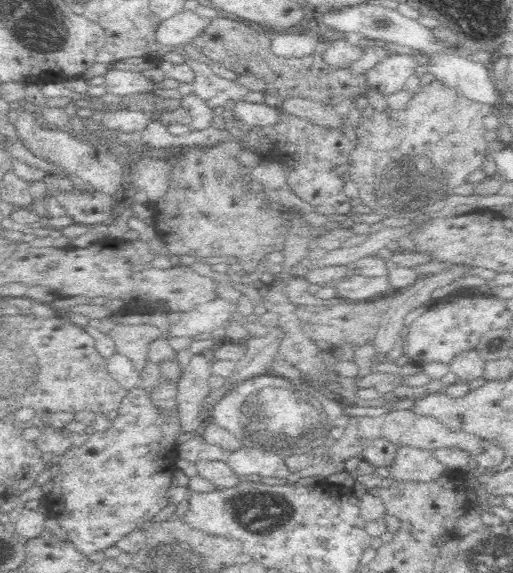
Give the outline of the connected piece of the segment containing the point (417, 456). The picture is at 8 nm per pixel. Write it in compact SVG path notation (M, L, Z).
M397 447L394 464L386 466L395 480L428 482L438 478L442 472L451 472L432 453L416 447Z

